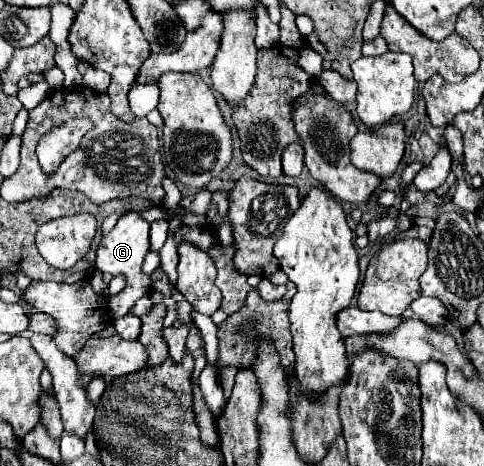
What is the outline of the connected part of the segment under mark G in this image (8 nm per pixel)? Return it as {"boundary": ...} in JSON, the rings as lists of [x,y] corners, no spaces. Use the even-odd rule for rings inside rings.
{"boundary":[[[126,213],[118,219],[116,227],[102,239],[98,251],[96,251],[96,269],[110,275],[122,275],[126,279],[126,287],[122,291],[122,297],[108,299],[108,313],[112,319],[118,319],[122,315],[128,315],[132,305],[144,297],[150,291],[150,277],[142,271],[142,263],[146,253],[150,251],[150,223],[140,213]]]}

